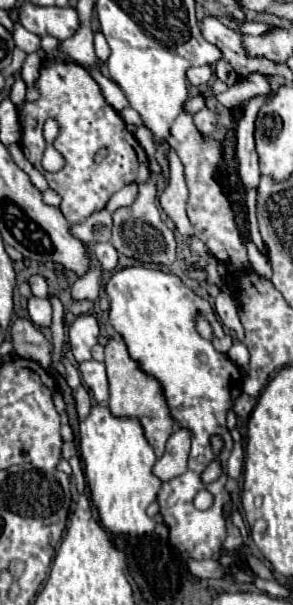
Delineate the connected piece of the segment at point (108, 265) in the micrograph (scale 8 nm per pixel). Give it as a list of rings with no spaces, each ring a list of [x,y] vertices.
[[[109,242],[95,244],[95,256],[101,262],[103,270],[113,270],[117,266],[117,250]]]

